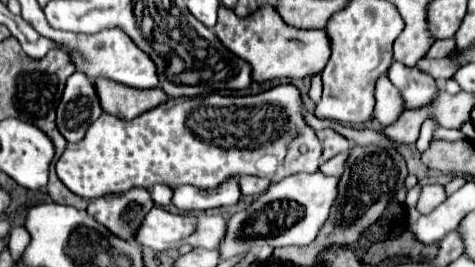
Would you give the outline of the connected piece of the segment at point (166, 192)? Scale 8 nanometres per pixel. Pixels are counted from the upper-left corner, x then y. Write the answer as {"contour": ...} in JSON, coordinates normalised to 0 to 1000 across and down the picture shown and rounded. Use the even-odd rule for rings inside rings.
{"contour":[[[331,689],[331,697],[322,704],[318,734],[322,734],[322,757],[326,757],[331,772],[352,772],[352,764],[360,757],[364,712],[360,712],[360,704],[352,704],[352,697],[343,697],[343,689]]]}

